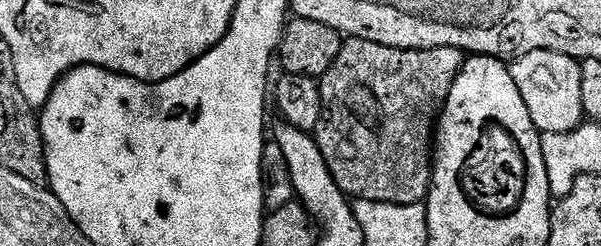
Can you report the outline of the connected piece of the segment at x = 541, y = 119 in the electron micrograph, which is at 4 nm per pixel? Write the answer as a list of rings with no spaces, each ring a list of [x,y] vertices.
[[[534,51],[519,56],[510,64],[513,81],[517,81],[517,90],[525,100],[529,109],[529,117],[533,117],[533,125],[543,135],[549,133],[569,133],[573,129],[582,127],[585,122],[583,105],[581,103],[581,63],[580,60],[569,57],[565,53],[556,51]]]

